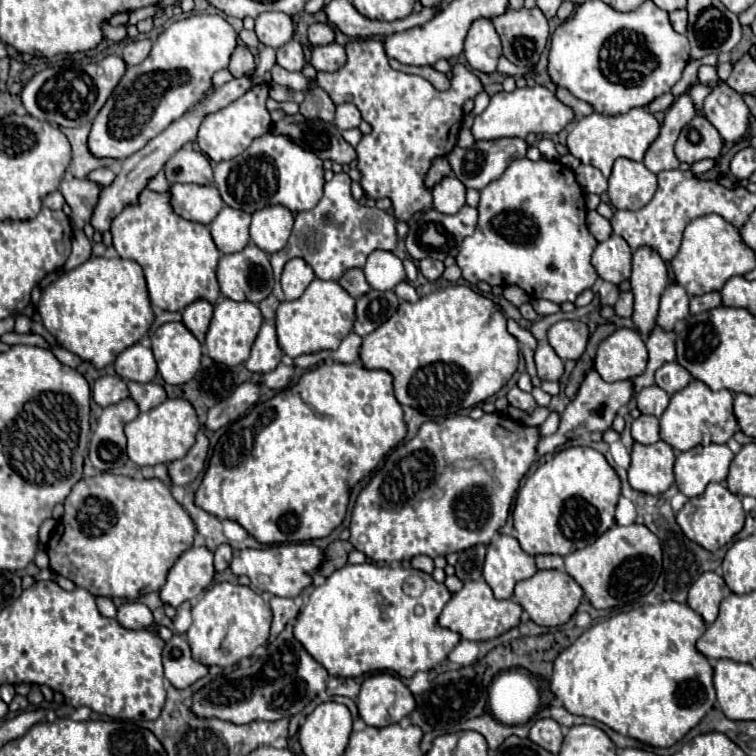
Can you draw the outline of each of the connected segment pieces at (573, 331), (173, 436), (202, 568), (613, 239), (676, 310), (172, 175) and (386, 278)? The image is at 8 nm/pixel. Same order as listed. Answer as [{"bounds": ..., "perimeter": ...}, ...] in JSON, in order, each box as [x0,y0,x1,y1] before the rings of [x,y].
[{"bounds":[549,320,589,360],"perimeter":[[[561,320],[549,328],[549,344],[563,360],[579,360],[589,340],[589,328],[581,320]]]},{"bounds":[125,398,201,466],"perimeter":[[[167,398],[159,406],[149,412],[141,412],[133,422],[125,426],[127,436],[127,454],[137,466],[155,466],[155,464],[169,464],[179,460],[187,454],[187,450],[195,442],[195,434],[199,432],[201,424],[195,414],[195,408],[189,400],[183,398]]]},{"bounds":[161,546,213,608],"perimeter":[[[205,546],[189,548],[169,570],[161,600],[175,608],[185,600],[195,600],[211,584],[213,574],[213,552]]]},{"bounds":[591,234,631,284],"perimeter":[[[611,234],[607,240],[597,244],[591,264],[605,282],[621,284],[631,276],[631,254],[629,244],[621,236]]]},{"bounds":[657,284,689,330],"perimeter":[[[669,284],[661,296],[657,324],[665,330],[673,330],[675,322],[685,316],[689,316],[689,296],[683,286]]]},{"bounds":[163,148,213,184],"perimeter":[[[179,148],[163,166],[169,184],[189,182],[189,184],[211,184],[213,172],[209,158],[193,148]]]},{"bounds":[363,250,397,290],"perimeter":[[[373,250],[369,256],[367,256],[367,262],[363,266],[363,272],[365,272],[365,278],[369,282],[371,288],[375,290],[389,290],[393,288],[393,284],[397,284],[393,276],[393,266],[391,266],[391,252],[385,252],[385,250]]]}]

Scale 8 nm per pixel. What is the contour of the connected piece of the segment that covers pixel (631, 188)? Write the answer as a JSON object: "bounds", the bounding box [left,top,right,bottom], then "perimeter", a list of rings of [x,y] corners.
{"bounds":[609,158,657,210],"perimeter":[[[617,158],[609,176],[609,200],[617,210],[643,208],[657,190],[657,176],[643,162]]]}

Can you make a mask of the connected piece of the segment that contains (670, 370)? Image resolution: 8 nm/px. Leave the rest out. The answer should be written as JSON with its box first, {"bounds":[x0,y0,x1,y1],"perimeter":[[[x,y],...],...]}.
{"bounds":[655,362,693,394],"perimeter":[[[667,362],[655,372],[655,384],[663,388],[667,394],[675,394],[677,390],[685,388],[693,376],[677,362]]]}

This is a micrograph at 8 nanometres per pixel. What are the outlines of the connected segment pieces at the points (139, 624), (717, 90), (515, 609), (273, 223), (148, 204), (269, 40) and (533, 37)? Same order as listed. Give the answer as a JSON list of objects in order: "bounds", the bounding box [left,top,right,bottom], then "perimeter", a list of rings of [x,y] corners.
[{"bounds":[117,602,153,630],"perimeter":[[[125,602],[117,608],[117,622],[129,630],[141,630],[153,624],[153,614],[141,602]]]},{"bounds":[703,82,749,142],"perimeter":[[[719,82],[703,100],[703,114],[719,130],[723,140],[739,142],[747,132],[749,108],[743,96],[725,82]]]},{"bounds":[437,580,523,642],"perimeter":[[[473,580],[473,582],[465,582],[465,586],[451,596],[451,600],[443,608],[437,622],[439,622],[439,626],[461,634],[461,638],[465,638],[465,640],[481,642],[481,640],[497,638],[499,634],[517,626],[521,612],[523,612],[523,608],[517,602],[497,600],[485,580]]]},{"bounds":[251,204,293,254],"perimeter":[[[281,204],[265,206],[253,214],[251,242],[261,246],[267,254],[279,252],[293,228],[293,212]]]},{"bounds":[111,188,221,310],"perimeter":[[[143,188],[135,204],[123,208],[111,222],[113,248],[121,258],[135,260],[147,280],[149,300],[161,310],[183,310],[197,298],[207,298],[215,304],[219,296],[219,284],[215,278],[221,252],[217,250],[209,228],[199,222],[177,216],[171,208],[169,192],[153,192]]]},{"bounds":[255,12,293,48],"perimeter":[[[263,12],[255,18],[255,34],[261,44],[281,48],[293,38],[293,20],[283,12]]]},{"bounds":[493,6,549,66],"perimeter":[[[535,6],[531,10],[509,8],[493,18],[495,30],[503,42],[503,56],[517,66],[537,64],[549,38],[545,14]]]}]

